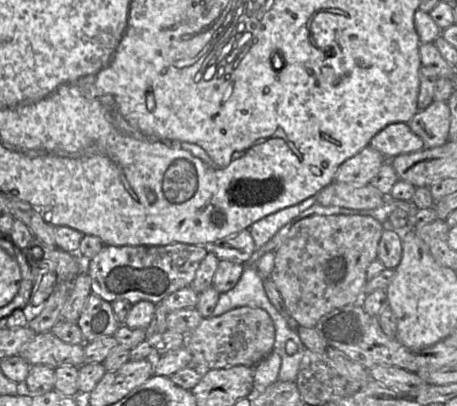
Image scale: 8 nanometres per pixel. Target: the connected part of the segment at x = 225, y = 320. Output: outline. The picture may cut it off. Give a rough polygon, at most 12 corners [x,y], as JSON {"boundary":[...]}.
{"boundary":[[241,306],[203,318],[187,335],[200,370],[255,367],[275,326]]}

